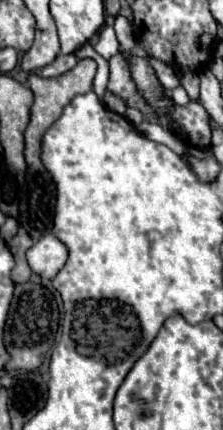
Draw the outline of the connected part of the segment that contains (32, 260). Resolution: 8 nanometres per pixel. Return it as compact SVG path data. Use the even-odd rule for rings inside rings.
M53 234L43 236L37 244L33 244L27 252L27 262L29 268L41 276L51 280L65 264L67 260L67 248L65 244L61 244L61 240L57 240Z

